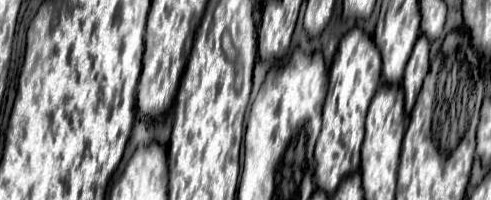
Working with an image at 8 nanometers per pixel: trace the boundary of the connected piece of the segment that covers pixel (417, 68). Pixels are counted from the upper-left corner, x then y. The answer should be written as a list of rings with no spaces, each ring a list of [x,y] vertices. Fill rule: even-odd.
[[[422,34],[412,50],[412,56],[408,60],[406,72],[404,72],[404,102],[406,102],[406,114],[410,116],[416,96],[420,94],[420,86],[428,74],[428,62],[430,62],[430,42],[428,38]]]

